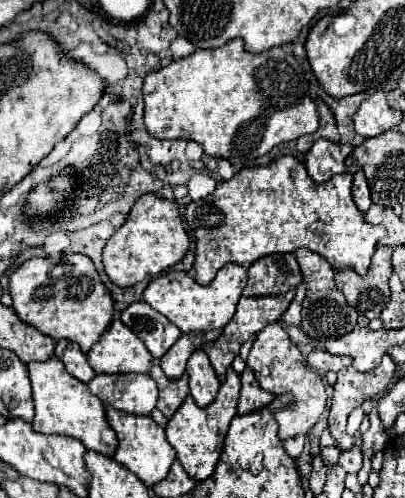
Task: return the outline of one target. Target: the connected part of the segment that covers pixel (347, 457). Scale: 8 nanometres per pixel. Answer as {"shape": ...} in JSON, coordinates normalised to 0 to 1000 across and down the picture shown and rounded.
{"shape":[[[872,896],[867,904],[842,908],[842,916],[837,916],[837,932],[842,932],[857,948],[881,952],[881,948],[891,944],[891,936],[896,936],[896,912],[891,912],[891,904],[886,904],[881,896]]]}

